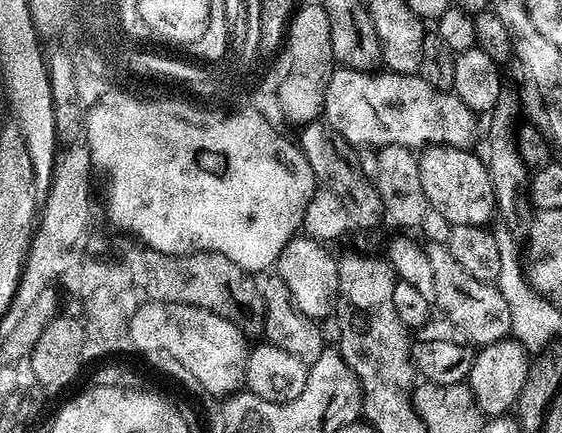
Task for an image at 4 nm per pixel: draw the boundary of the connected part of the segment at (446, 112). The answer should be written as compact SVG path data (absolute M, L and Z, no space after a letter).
M339 67L331 72L329 85L323 94L322 118L333 130L341 133L345 141L349 141L356 148L378 149L385 145L401 145L412 149L422 149L428 145L438 145L467 149L472 146L470 143L475 139L477 115L451 91L435 91L433 85L429 85L429 81L425 81L418 73L402 75L386 69L372 73Z

